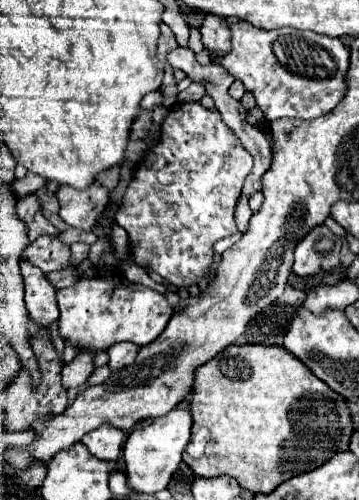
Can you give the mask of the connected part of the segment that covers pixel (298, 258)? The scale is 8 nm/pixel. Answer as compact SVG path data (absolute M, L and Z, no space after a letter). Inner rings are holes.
M325 224L313 228L295 248L293 272L301 278L309 278L319 272L331 274L341 264L341 244L343 242Z

